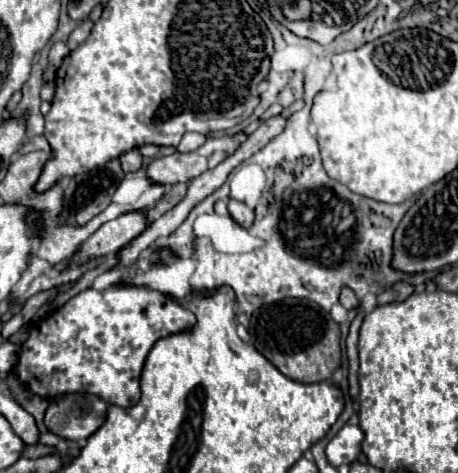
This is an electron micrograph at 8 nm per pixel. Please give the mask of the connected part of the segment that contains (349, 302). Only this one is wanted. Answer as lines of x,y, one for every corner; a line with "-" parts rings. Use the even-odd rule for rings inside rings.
342,287
342,291
340,291
340,303
346,309
356,309
360,305
360,301
356,299
356,295
354,295
354,291
350,287

